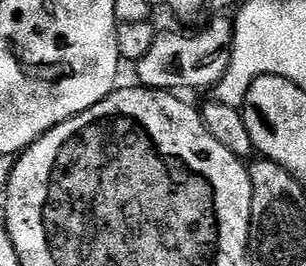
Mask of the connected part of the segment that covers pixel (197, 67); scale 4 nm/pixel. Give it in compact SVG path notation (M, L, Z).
M214 16L210 23L207 21L199 34L165 34L159 32L156 40L152 40L152 48L144 55L144 60L136 64L138 70L139 87L148 90L165 90L167 92L186 92L182 90L206 90L217 86L218 81L224 76L228 61L228 51L234 43L234 28L229 17Z

